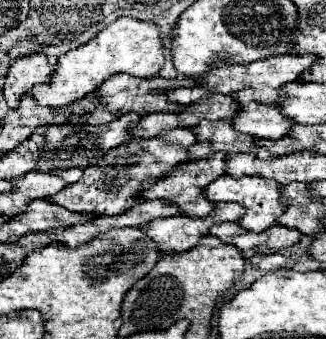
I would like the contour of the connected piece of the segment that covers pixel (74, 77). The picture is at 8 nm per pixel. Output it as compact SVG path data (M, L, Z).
M118 17L86 45L62 53L58 57L58 65L50 81L42 85L34 85L30 95L38 105L60 109L94 93L94 89L102 85L102 81L108 79L110 75L128 73L132 77L154 77L162 69L162 65L164 65L164 53L158 37L158 25L144 23L130 17Z

